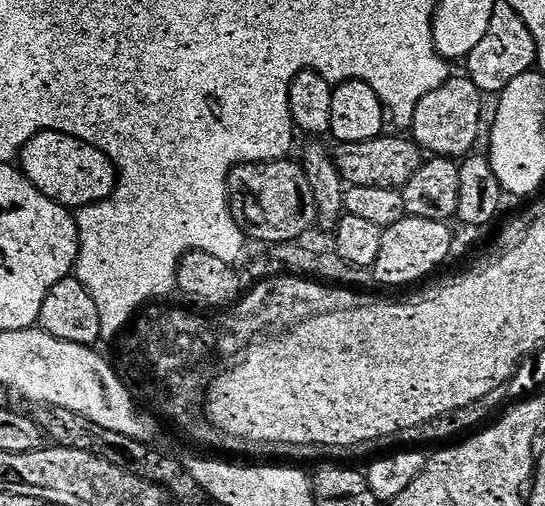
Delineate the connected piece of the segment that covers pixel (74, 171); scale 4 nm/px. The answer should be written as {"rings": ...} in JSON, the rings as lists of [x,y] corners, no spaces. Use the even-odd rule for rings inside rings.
{"rings":[[[40,130],[28,140],[20,155],[20,169],[36,189],[44,192],[44,196],[67,208],[95,206],[110,198],[118,186],[118,170],[100,148],[92,148],[92,144],[76,136],[55,130]]]}

